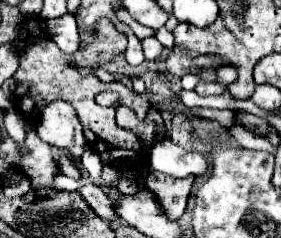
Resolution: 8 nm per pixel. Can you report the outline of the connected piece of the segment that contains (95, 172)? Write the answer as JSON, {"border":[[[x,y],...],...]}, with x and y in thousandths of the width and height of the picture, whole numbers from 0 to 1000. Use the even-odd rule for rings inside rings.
{"border":[[[302,634],[288,660],[295,710],[313,723],[317,756],[335,773],[359,782],[363,773],[363,685],[352,651],[338,634]]]}

